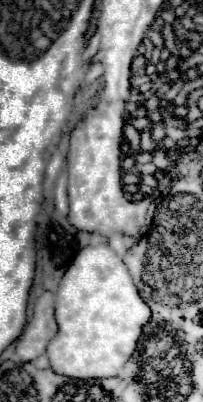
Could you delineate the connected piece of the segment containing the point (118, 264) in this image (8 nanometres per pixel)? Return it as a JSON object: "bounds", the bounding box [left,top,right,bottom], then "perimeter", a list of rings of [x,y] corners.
{"bounds":[46,243,150,379],"perimeter":[[[102,243],[96,247],[84,247],[64,273],[56,293],[56,321],[58,333],[46,351],[52,371],[72,379],[108,379],[118,377],[136,351],[142,329],[150,321],[150,307],[138,295],[124,261],[106,243]]]}

